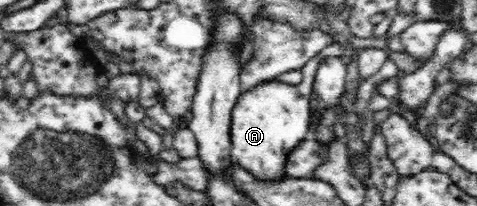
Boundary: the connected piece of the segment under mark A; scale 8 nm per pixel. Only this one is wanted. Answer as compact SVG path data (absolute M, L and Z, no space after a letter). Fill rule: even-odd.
M331 40L330 45L321 49L301 68L303 74L301 83L302 85L306 83L306 93L302 85L288 85L276 80L276 77L272 80L263 80L250 89L242 90L232 109L230 129L232 160L246 169L249 174L256 176L258 180L285 178L286 153L292 151L297 143L304 141L313 126L310 122L310 95L313 92L313 82L320 63L330 56L349 60L356 52L351 44L343 46Z

